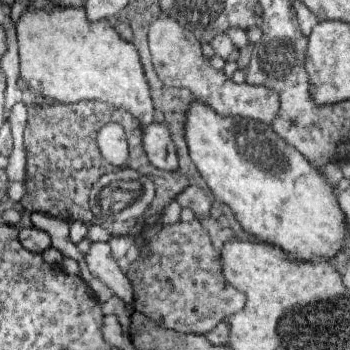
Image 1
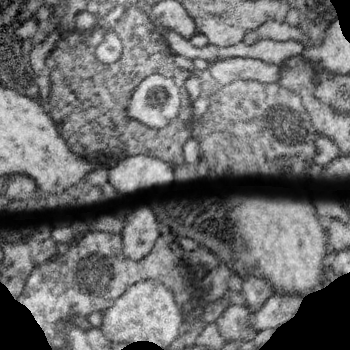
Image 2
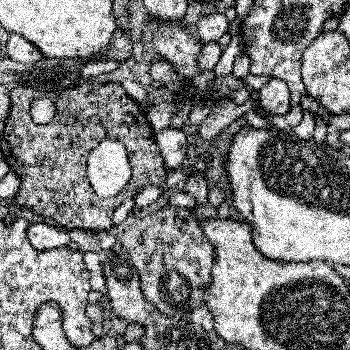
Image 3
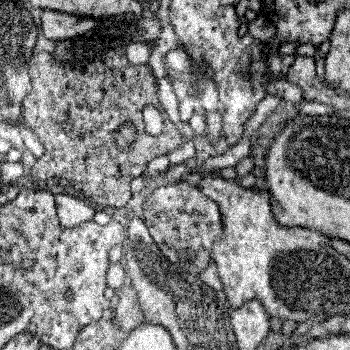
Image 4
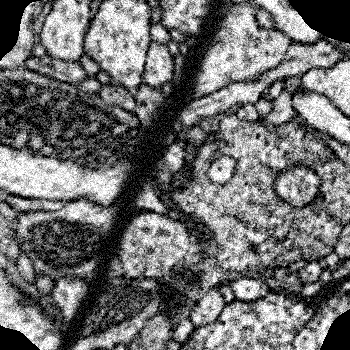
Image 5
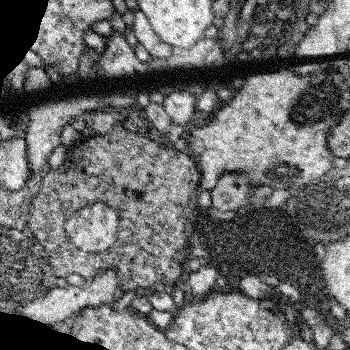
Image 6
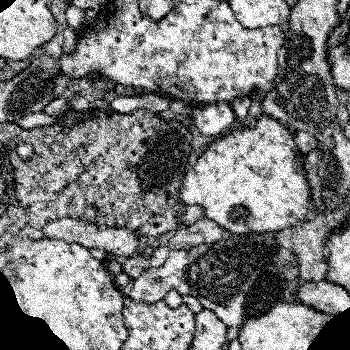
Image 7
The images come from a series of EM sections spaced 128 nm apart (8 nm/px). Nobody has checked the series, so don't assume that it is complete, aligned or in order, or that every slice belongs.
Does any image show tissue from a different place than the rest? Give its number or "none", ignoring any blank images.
none

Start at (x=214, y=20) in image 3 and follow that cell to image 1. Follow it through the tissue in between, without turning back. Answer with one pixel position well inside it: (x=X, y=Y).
(x=222, y=44)

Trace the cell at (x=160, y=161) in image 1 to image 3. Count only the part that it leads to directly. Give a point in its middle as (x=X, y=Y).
(x=171, y=142)

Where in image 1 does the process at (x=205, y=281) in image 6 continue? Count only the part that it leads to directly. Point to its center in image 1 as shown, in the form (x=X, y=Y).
(x=34, y=240)

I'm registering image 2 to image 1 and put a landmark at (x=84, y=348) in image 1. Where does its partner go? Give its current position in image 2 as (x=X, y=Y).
(x=287, y=4)

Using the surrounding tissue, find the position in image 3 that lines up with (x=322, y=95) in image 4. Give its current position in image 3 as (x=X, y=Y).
(x=301, y=117)

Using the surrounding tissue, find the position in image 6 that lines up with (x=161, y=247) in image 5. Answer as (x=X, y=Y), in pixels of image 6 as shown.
(x=241, y=196)

